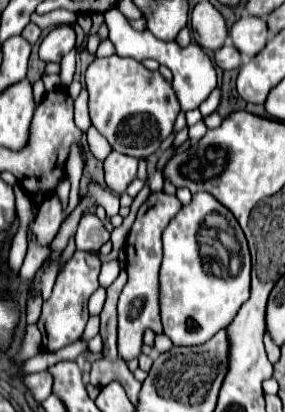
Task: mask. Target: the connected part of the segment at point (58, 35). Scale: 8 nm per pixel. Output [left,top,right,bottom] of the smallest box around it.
[39,25,75,63]

